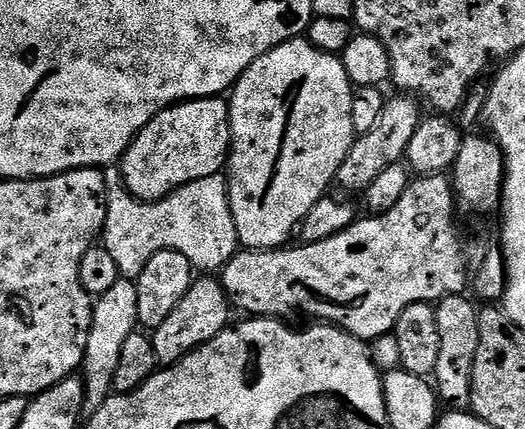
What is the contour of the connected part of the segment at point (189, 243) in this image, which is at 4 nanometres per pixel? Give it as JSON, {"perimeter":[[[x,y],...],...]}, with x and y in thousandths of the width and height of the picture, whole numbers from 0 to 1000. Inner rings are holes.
{"perimeter":[[[206,389],[200,408],[204,506],[192,569],[221,606],[229,646],[261,648],[269,629],[276,629],[276,611],[284,611],[284,601],[307,583],[337,583],[352,592],[371,629],[423,629],[457,585],[430,408],[400,410],[349,429],[312,466],[286,471],[265,466],[242,445],[225,389]]]}

